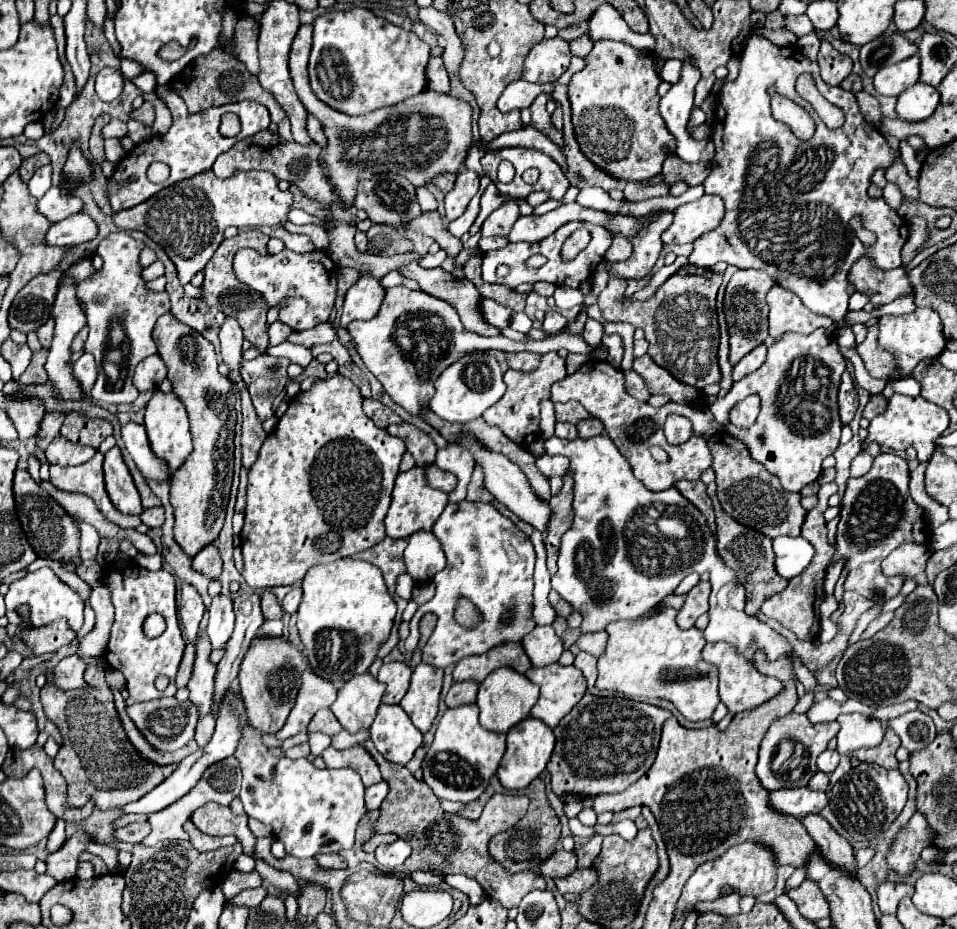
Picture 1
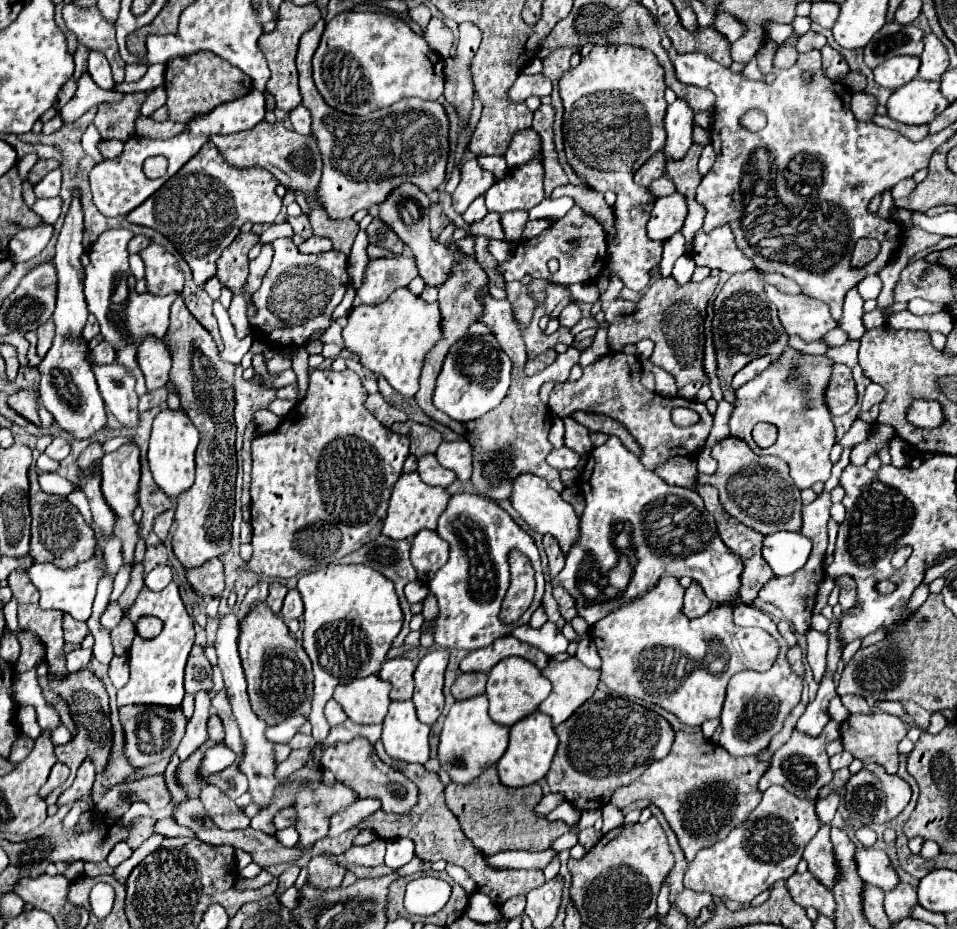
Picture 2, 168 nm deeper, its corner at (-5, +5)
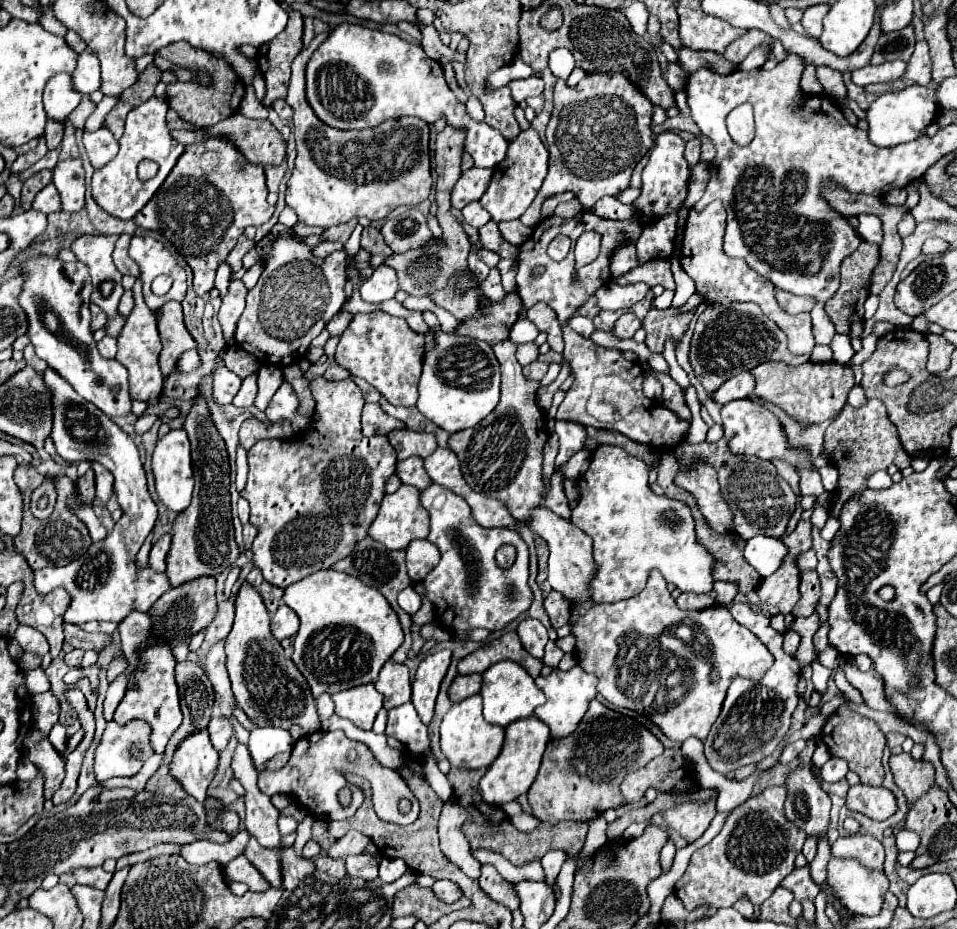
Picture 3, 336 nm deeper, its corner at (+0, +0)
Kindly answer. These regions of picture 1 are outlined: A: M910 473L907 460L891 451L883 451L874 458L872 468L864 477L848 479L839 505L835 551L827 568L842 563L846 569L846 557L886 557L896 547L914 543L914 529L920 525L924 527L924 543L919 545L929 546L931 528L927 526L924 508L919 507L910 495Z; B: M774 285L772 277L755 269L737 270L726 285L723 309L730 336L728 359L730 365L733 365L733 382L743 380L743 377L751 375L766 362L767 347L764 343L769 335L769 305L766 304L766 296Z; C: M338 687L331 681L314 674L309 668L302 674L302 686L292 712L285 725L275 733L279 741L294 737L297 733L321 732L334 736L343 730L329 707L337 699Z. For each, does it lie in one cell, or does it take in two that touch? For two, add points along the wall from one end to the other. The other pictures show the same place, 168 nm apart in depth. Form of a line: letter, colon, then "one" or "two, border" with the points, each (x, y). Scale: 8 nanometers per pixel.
A: one
B: two, border (763, 344), (750, 350), (733, 365)
C: two, border (328, 708), (322, 707), (313, 715), (307, 724), (307, 730)

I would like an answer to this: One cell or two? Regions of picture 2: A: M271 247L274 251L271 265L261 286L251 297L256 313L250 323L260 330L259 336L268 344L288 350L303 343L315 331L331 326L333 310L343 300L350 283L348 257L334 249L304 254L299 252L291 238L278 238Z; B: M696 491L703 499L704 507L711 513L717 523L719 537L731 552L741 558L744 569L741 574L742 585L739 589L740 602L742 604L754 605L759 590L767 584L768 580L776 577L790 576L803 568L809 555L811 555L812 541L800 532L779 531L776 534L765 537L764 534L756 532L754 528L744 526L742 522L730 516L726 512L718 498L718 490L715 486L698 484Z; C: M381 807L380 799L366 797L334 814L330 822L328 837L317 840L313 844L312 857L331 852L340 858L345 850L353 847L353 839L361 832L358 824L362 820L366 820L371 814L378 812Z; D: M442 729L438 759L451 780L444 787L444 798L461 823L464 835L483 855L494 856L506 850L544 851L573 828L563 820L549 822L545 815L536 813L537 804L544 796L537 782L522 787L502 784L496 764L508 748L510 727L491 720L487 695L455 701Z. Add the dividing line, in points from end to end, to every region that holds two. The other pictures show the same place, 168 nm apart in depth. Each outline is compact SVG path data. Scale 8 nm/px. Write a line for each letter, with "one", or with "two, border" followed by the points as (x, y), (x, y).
A: one
B: two, border (766, 537), (762, 542), (761, 555), (776, 576)
C: two, border (357, 827), (346, 829), (335, 836), (328, 837)
D: two, border (495, 765), (487, 767), (469, 783), (460, 784), (453, 780), (451, 781)

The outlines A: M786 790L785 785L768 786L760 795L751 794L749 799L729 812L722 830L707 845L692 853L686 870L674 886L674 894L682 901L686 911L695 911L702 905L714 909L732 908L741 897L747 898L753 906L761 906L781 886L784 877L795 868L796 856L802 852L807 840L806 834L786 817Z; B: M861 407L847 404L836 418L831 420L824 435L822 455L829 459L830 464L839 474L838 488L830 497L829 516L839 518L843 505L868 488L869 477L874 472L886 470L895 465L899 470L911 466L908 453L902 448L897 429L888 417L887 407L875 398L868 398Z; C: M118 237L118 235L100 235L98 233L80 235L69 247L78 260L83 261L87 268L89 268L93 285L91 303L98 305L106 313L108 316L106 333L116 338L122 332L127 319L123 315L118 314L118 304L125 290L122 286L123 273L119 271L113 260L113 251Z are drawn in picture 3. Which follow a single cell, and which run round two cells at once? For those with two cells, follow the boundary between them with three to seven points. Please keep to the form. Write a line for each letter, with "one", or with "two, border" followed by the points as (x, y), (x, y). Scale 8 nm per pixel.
A: one
B: one
C: one

